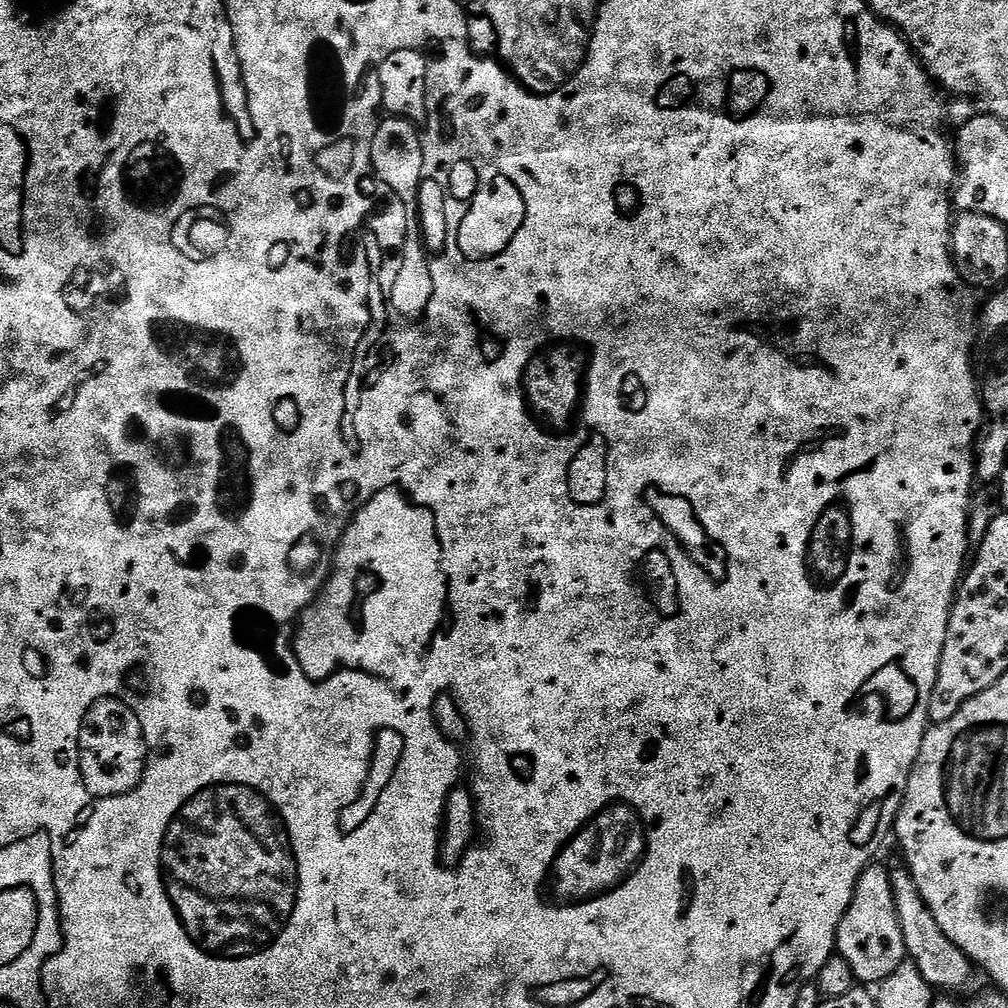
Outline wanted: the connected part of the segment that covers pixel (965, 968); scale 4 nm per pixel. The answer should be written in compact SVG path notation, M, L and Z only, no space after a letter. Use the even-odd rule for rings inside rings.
M893 867L890 875L894 910L898 914L898 926L902 926L902 942L907 959L934 990L940 991L941 988L944 991L941 993L944 994L960 994L956 992L966 991L972 984L972 972L974 973L972 961L962 949L954 946L954 942L950 942L950 938L946 938L946 934L942 934L942 926L938 926L938 918L930 914L930 906L926 906L922 894L918 894L918 886L912 875L908 873L907 867L899 867L896 869Z

